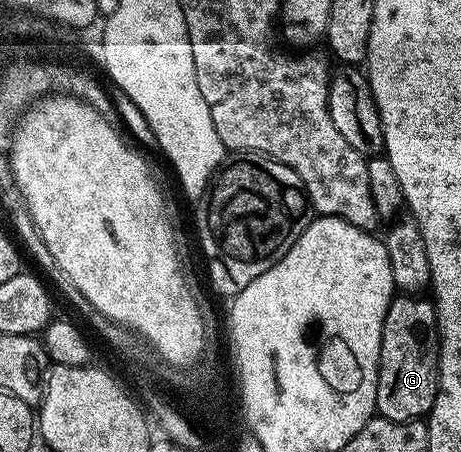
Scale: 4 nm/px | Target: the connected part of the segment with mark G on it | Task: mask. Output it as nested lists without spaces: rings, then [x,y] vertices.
[[[410,327],[403,341],[385,354],[378,375],[378,408],[389,421],[414,423],[417,417],[425,418],[438,397],[438,355],[440,341],[429,328]]]

